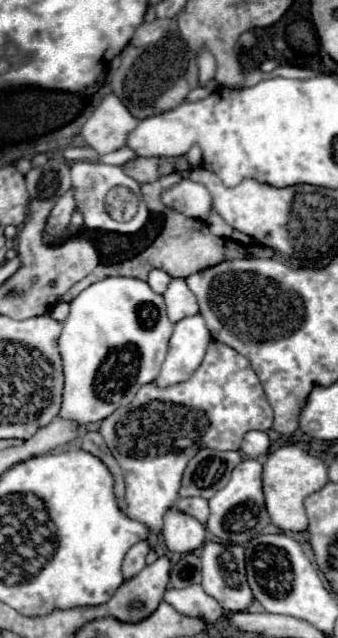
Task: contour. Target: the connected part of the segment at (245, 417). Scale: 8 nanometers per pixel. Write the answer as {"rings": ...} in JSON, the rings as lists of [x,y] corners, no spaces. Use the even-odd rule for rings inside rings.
{"rings":[[[211,342],[209,350],[205,354],[205,360],[201,362],[201,366],[195,370],[195,374],[187,382],[179,382],[179,384],[167,386],[167,388],[157,388],[153,384],[145,384],[145,386],[141,386],[141,390],[137,392],[137,396],[133,398],[133,402],[129,406],[115,410],[109,418],[105,418],[101,422],[99,434],[103,436],[113,458],[119,462],[121,470],[127,472],[127,474],[123,474],[125,498],[123,498],[121,510],[129,518],[145,524],[151,534],[159,534],[161,526],[163,526],[165,510],[169,510],[169,506],[173,506],[179,496],[177,492],[179,492],[179,484],[181,484],[179,482],[181,474],[183,474],[189,458],[193,458],[193,454],[197,454],[197,450],[201,450],[201,448],[239,450],[243,436],[247,432],[269,430],[271,424],[273,424],[273,410],[265,398],[265,392],[259,384],[257,374],[251,368],[249,360],[225,344]]]}

